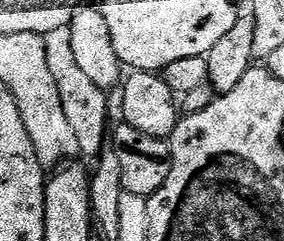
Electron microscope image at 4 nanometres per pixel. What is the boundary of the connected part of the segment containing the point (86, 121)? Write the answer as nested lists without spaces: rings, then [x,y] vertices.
[[[54,28],[54,32],[43,35],[46,44],[46,60],[50,60],[50,72],[54,75],[54,82],[58,84],[58,94],[62,96],[62,108],[66,111],[66,120],[74,131],[78,140],[78,148],[86,159],[99,158],[110,138],[110,125],[108,126],[108,98],[109,95],[98,84],[93,84],[84,75],[83,69],[78,65],[74,56],[74,47],[70,41],[70,28]]]

